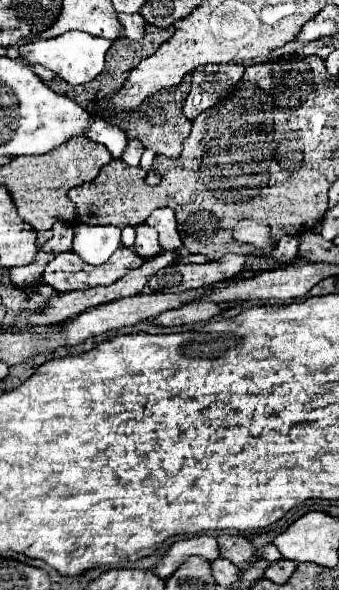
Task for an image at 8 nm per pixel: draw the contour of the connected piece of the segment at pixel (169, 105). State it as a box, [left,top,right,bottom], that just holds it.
[108,75,192,157]

